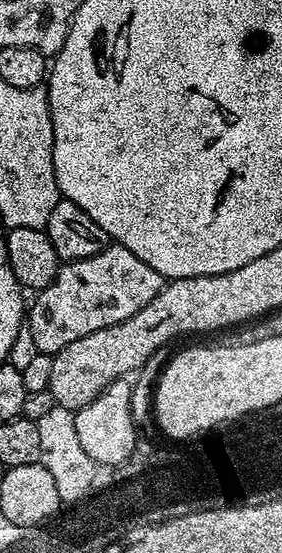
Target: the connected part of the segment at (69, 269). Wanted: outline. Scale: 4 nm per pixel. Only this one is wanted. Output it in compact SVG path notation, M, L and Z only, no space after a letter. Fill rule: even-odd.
M112 243L107 249L102 250L98 255L90 259L78 259L61 264L57 271L57 277L44 290L37 292L31 298L26 309L26 333L32 336L32 349L37 353L56 354L62 351L62 347L70 347L74 339L82 339L82 335L94 335L94 331L102 331L102 327L110 327L114 323L122 323L146 303L150 303L164 290L166 279L154 267L142 263L134 251L126 251L126 247Z

